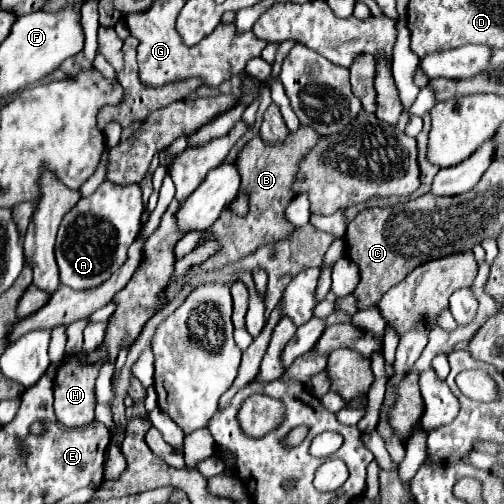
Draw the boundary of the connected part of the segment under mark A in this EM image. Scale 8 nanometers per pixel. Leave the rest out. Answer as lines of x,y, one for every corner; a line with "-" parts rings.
104,180
92,196
80,198
78,204
64,216
56,238
60,282
74,290
88,290
104,284
112,272
124,264
126,250
142,226
142,210
144,202
140,184
122,186

